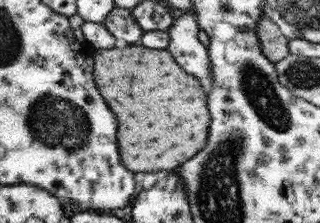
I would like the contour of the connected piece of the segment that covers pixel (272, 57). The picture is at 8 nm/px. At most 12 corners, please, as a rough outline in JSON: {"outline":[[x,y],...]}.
{"outline":[[268,17],[257,22],[262,53],[274,64],[289,56],[288,39]]}

